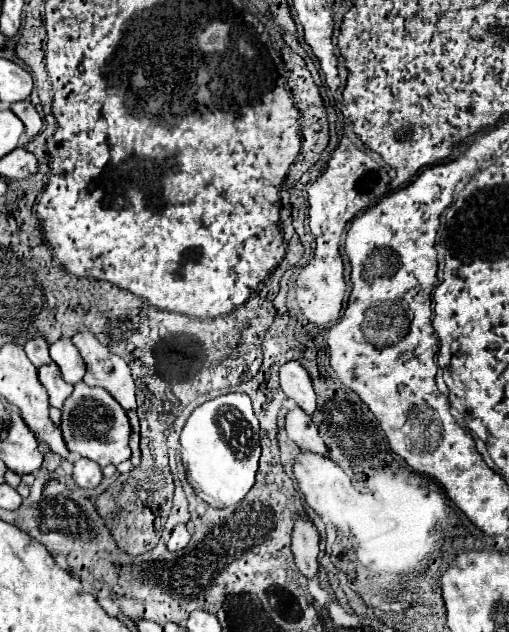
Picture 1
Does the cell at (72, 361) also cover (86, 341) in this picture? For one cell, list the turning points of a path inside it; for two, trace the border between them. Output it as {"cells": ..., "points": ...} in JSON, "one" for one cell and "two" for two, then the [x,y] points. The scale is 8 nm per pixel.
{"cells":"two","points":[[71,337],[72,342],[78,347],[78,350],[80,351],[80,354],[82,355],[84,362],[86,363],[86,373],[84,374],[83,381]]}

